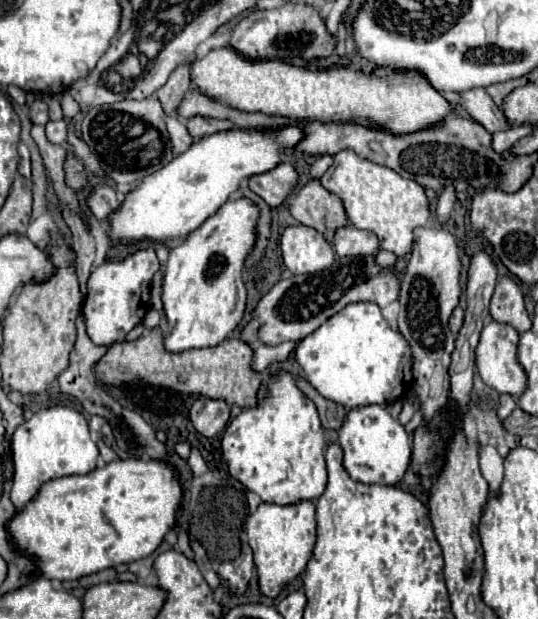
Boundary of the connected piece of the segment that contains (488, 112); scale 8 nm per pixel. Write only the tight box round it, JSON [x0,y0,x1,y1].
[460,88,510,134]

